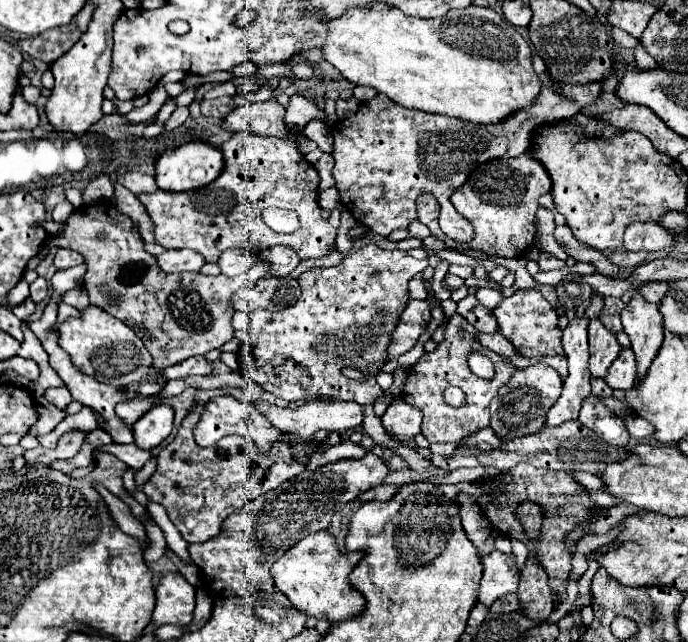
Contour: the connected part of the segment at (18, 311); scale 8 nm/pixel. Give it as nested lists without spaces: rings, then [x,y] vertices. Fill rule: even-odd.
[[[30,297],[26,298],[25,301],[16,308],[14,308],[14,315],[20,320],[24,320],[24,318],[28,318],[35,311],[36,304],[32,301]]]

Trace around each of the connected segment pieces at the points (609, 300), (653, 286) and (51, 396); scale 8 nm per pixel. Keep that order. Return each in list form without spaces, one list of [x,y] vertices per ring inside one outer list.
[[[606,296],[604,298],[604,308],[600,312],[600,322],[608,328],[608,330],[614,330],[614,332],[620,332],[622,330],[622,322],[620,322],[620,310],[624,308],[624,302],[620,298],[614,298],[614,296]]]
[[[650,282],[648,286],[640,288],[644,298],[648,302],[654,302],[654,304],[660,304],[662,298],[668,294],[668,290],[670,290],[670,284],[666,284],[666,282]]]
[[[64,386],[62,388],[50,388],[50,390],[46,390],[44,392],[44,398],[50,404],[54,404],[56,408],[66,408],[66,404],[70,404],[70,400],[72,400],[68,388],[64,388]]]

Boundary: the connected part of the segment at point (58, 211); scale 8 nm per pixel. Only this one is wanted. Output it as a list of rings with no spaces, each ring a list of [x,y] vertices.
[[[64,200],[64,202],[60,202],[60,204],[52,210],[52,218],[54,218],[56,222],[62,222],[62,226],[64,226],[64,224],[66,224],[66,218],[72,214],[72,210],[74,210],[72,204]]]

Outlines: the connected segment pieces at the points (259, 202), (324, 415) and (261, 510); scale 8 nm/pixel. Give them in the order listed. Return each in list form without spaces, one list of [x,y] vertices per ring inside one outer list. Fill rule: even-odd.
[[[290,130],[286,136],[258,136],[252,132],[234,132],[228,142],[222,144],[224,154],[224,174],[212,182],[212,186],[206,186],[204,190],[192,190],[192,194],[168,194],[164,190],[156,190],[152,194],[142,194],[138,200],[144,204],[146,212],[156,224],[156,242],[166,248],[190,248],[196,250],[206,258],[206,262],[216,262],[218,256],[226,248],[244,248],[252,254],[260,254],[262,250],[274,246],[274,244],[286,244],[298,252],[300,258],[322,258],[330,254],[330,250],[336,246],[336,228],[328,224],[328,220],[322,218],[322,210],[318,206],[318,172],[316,168],[304,158],[300,152],[300,142],[306,138],[302,130]],[[264,208],[288,208],[294,210],[300,218],[300,228],[292,234],[278,234],[272,232],[262,222],[262,210]]]
[[[312,400],[312,402],[306,402],[304,406],[300,408],[280,408],[280,406],[274,406],[270,402],[256,402],[256,408],[268,418],[268,422],[280,430],[290,430],[290,432],[296,432],[304,438],[312,436],[314,432],[318,430],[328,430],[328,432],[334,432],[334,430],[354,430],[354,428],[360,428],[362,426],[362,420],[364,420],[364,406],[358,404],[358,402],[344,402],[344,400]]]
[[[366,452],[366,456],[362,456],[358,460],[346,458],[346,460],[330,462],[314,472],[304,470],[296,478],[284,482],[284,486],[278,486],[276,490],[272,490],[272,494],[264,494],[262,498],[256,498],[248,506],[238,510],[236,514],[230,514],[224,520],[222,532],[218,536],[214,536],[202,544],[190,544],[190,556],[192,556],[194,564],[200,568],[200,574],[204,576],[204,580],[208,582],[208,588],[216,596],[230,598],[230,596],[250,596],[250,594],[266,592],[266,590],[274,592],[276,588],[274,588],[274,582],[270,576],[270,568],[290,548],[286,538],[306,538],[306,534],[312,534],[316,530],[326,530],[330,526],[332,516],[340,508],[344,508],[348,502],[356,500],[358,494],[382,484],[384,478],[388,476],[388,472],[390,470],[384,464],[384,460],[380,460],[374,452]],[[274,538],[284,538],[284,544],[276,544]]]

